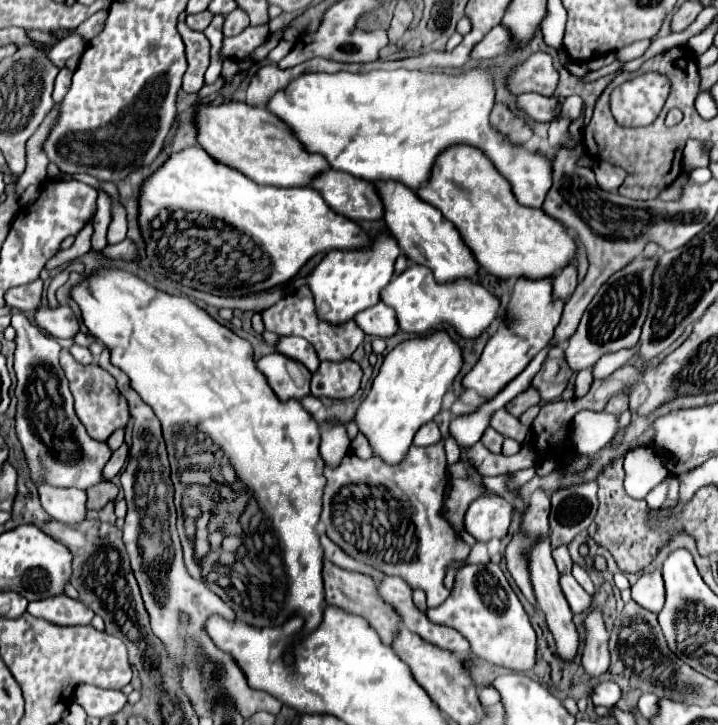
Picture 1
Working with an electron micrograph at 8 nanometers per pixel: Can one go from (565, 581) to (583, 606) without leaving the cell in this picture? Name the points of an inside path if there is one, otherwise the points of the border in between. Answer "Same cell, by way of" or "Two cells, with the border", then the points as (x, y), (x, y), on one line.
Same cell, by way of (571, 593)

